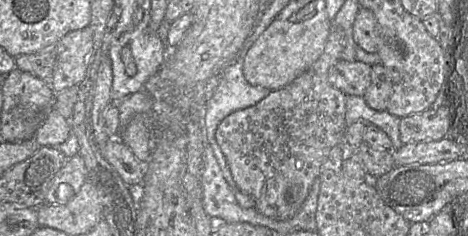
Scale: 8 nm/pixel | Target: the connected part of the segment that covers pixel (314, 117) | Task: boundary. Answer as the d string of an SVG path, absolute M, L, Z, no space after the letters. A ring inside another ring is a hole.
M331 21L331 32L326 41L324 51L317 59L317 61L307 71L302 73L287 86L277 89L275 91L271 91L271 93L267 97L265 97L256 105L235 111L232 114L228 115L222 120L216 130L217 143L227 160L236 185L242 192L251 196L254 199L255 208L261 214L267 217L276 220L288 220L294 217L299 212L304 201L306 200L315 179L319 177L321 166L324 163L326 157L328 156L330 150L336 145L343 144L344 134L348 126L345 120L346 95L339 89L333 87L328 82L328 73L330 69L341 59L343 49L344 47L342 33L340 31L335 31L334 29L332 29Z

